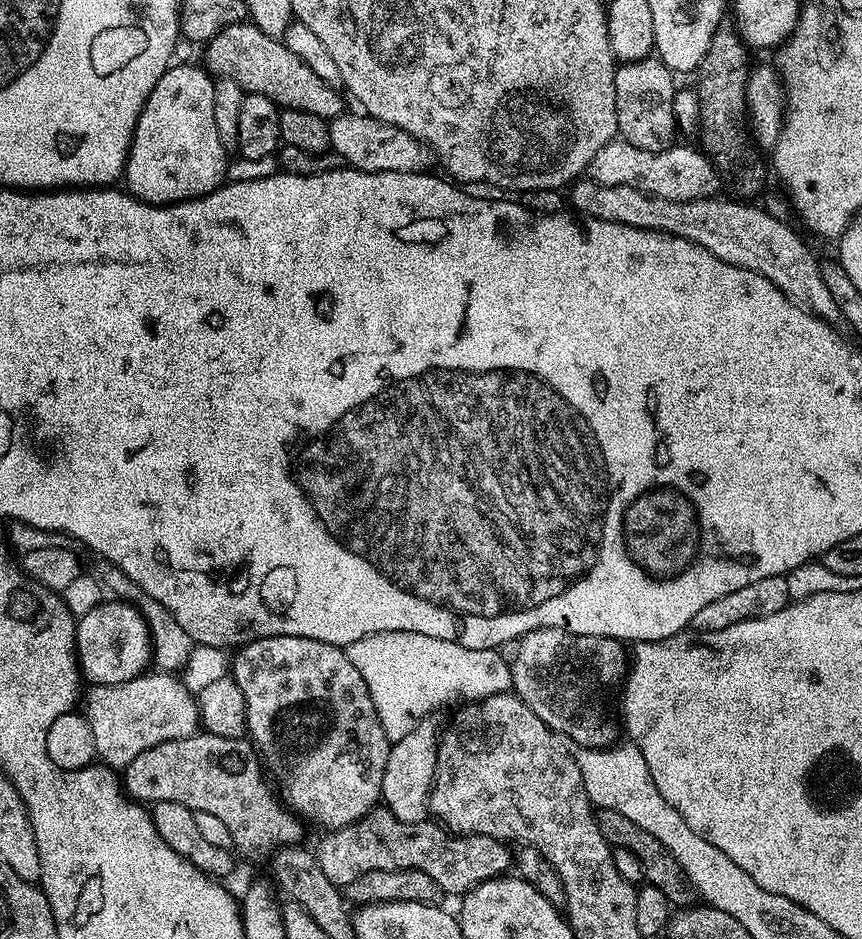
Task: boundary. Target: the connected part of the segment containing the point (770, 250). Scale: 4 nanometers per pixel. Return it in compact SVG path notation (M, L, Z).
M580 178L571 185L570 191L572 191L572 200L570 196L570 204L573 209L581 217L589 220L605 220L606 222L618 222L619 224L625 224L626 226L634 226L635 228L645 228L646 230L654 230L655 232L668 232L671 236L677 236L678 238L686 238L690 242L694 242L698 246L702 246L706 250L710 250L710 254L714 254L722 262L730 262L734 266L739 268L745 268L746 270L754 270L754 274L762 274L762 278L766 278L775 288L782 290L782 294L786 294L786 298L790 298L800 308L804 308L806 311L812 313L813 316L819 316L821 320L828 321L829 324L836 326L841 323L842 317L838 310L837 304L834 302L834 298L830 295L830 290L826 290L826 282L822 278L822 264L821 261L816 261L814 253L808 249L808 244L791 228L788 224L783 224L776 216L771 216L764 208L755 208L752 204L739 204L736 200L720 200L721 198L709 198L707 200L687 200L686 202L674 202L673 200L667 200L666 198L658 198L654 194L649 192L643 192L638 190L634 186L606 186L600 184L597 180L591 178Z

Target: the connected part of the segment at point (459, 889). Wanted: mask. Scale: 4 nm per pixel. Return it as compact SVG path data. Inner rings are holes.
M377 806L371 812L367 812L357 824L329 831L325 836L328 837L321 842L320 848L315 849L316 861L318 866L322 866L322 874L326 874L326 878L330 878L330 882L338 886L354 882L354 878L362 878L362 874L370 870L413 868L434 878L434 882L438 882L440 889L449 897L460 898L471 888L477 888L482 882L505 875L514 864L513 853L505 841L495 840L489 836L449 834L436 822L403 824L398 822L398 818L394 818L394 814L386 806Z

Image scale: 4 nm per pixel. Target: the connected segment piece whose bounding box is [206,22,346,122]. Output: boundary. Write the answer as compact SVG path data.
M251 22L232 24L222 29L212 40L207 41L207 48L207 71L216 78L229 76L238 82L245 93L262 94L281 109L302 110L329 122L346 111L345 97L340 97L333 85L318 78L318 74L314 74L314 70L310 70L310 66L306 66L306 62L302 62L302 58L298 58L292 48L284 45L283 39L268 36Z

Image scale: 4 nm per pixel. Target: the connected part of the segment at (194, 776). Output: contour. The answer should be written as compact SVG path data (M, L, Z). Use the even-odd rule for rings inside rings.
M203 730L194 736L162 742L158 746L150 746L150 750L142 750L142 754L138 754L138 758L134 758L134 762L130 762L122 772L122 787L131 799L137 802L182 802L182 806L195 813L218 814L218 819L230 829L232 848L241 857L267 861L281 848L299 845L303 841L300 839L304 836L305 825L301 817L284 807L271 787L264 788L264 780L266 772L260 753L251 739L218 738Z

